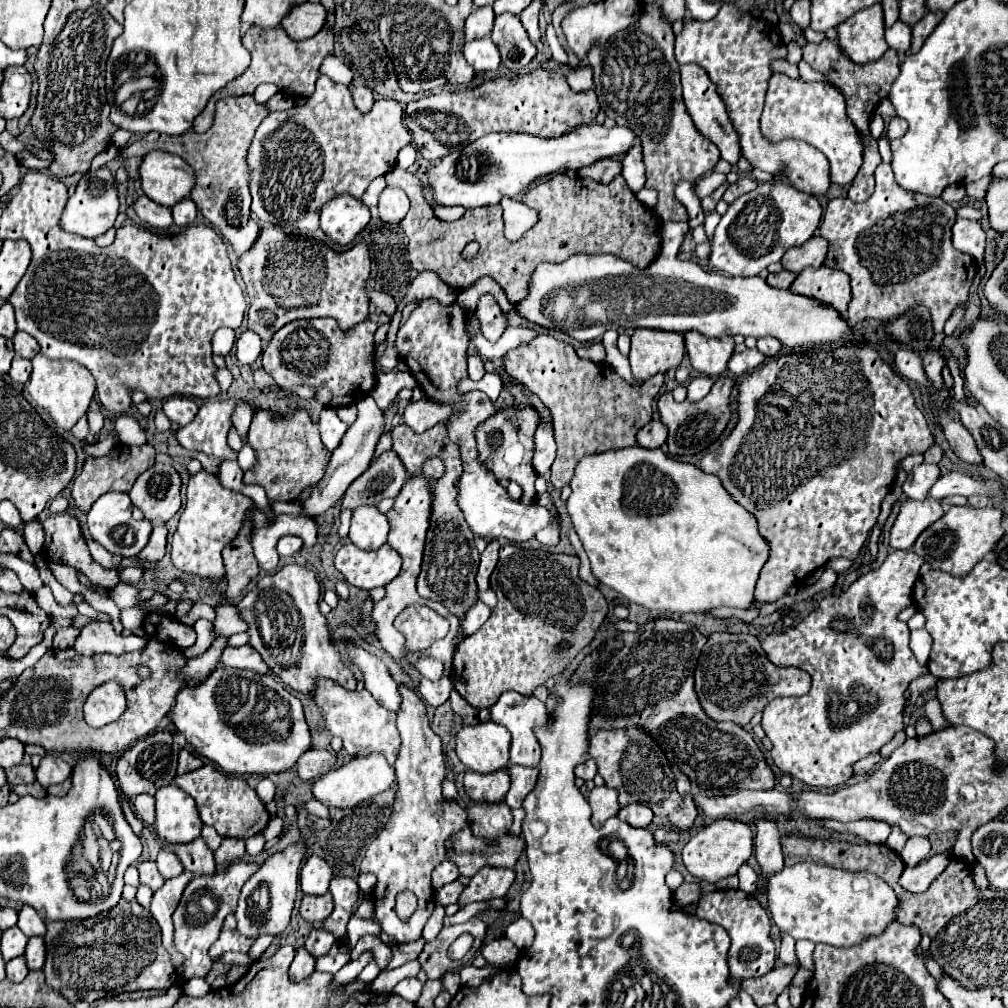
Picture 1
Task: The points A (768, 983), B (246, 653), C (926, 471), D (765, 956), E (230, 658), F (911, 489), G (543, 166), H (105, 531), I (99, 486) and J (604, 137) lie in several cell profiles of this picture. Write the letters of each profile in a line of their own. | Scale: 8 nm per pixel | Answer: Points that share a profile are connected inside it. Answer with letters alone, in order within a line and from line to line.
A
B E
C F
D
G J
H
I

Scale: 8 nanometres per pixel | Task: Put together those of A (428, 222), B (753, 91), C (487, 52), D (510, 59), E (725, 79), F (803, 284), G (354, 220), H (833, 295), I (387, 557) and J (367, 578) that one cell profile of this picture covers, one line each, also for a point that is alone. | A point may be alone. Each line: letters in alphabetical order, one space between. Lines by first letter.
A
B E
C
D
F H
G
I J

